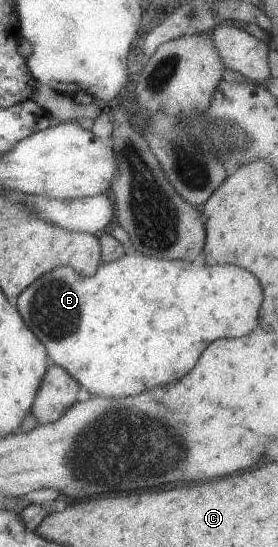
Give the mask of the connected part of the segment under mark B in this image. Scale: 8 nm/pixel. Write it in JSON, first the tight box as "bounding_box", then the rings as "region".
{"bounding_box":[16,252,262,397],"region":[[[132,252],[123,254],[120,258],[107,261],[96,268],[96,272],[89,276],[82,276],[76,270],[72,270],[70,266],[58,266],[52,268],[49,272],[42,274],[40,278],[36,278],[28,288],[24,288],[18,298],[16,298],[16,310],[20,310],[20,316],[24,320],[24,324],[28,326],[28,330],[42,342],[47,352],[48,360],[54,365],[58,365],[64,369],[77,384],[86,389],[92,396],[108,397],[108,396],[132,396],[152,386],[158,384],[166,384],[166,382],[176,382],[178,378],[182,378],[196,362],[196,358],[200,356],[200,352],[216,338],[236,338],[236,336],[244,336],[250,330],[254,329],[256,324],[256,316],[258,316],[258,306],[262,300],[262,290],[256,282],[256,278],[252,278],[252,274],[248,274],[246,270],[240,270],[238,266],[204,266],[200,264],[186,264],[184,261],[174,261],[172,259],[155,259],[147,257],[140,253]]]}

